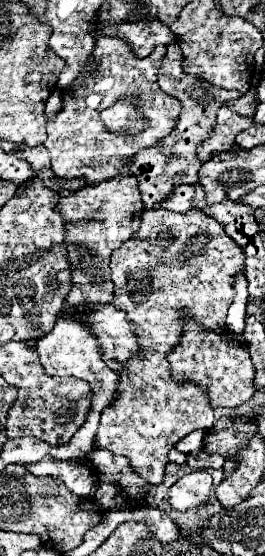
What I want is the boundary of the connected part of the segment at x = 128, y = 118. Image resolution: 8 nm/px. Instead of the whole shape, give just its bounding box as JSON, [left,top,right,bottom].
[100,95,146,134]

